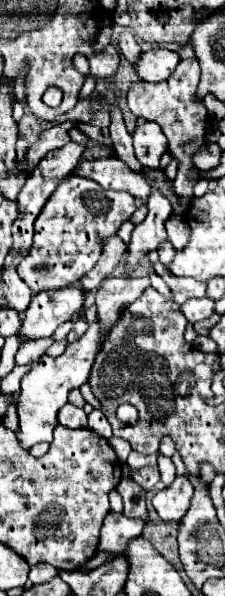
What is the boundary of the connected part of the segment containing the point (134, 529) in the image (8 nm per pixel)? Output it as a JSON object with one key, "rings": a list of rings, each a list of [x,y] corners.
{"rings":[[[110,512],[108,518],[104,518],[104,526],[100,532],[100,544],[98,550],[104,552],[124,552],[128,546],[128,540],[142,534],[144,520],[136,518],[124,518],[122,514]]]}

